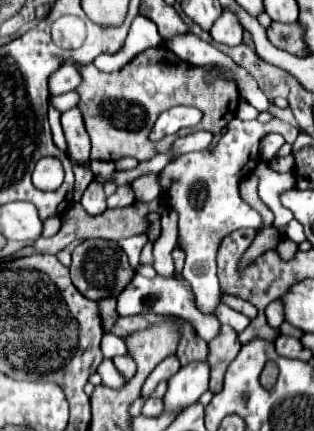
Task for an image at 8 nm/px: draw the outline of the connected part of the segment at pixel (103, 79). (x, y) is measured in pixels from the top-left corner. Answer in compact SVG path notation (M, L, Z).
M149 48L137 54L119 72L99 72L93 64L79 68L83 82L77 88L81 102L79 108L85 116L85 128L91 136L91 158L97 160L119 160L133 156L139 162L153 158L159 148L157 142L149 140L153 122L167 106L197 106L203 112L199 130L219 134L237 112L237 88L231 82L215 82L211 86L203 78L203 68L187 66L169 48Z

